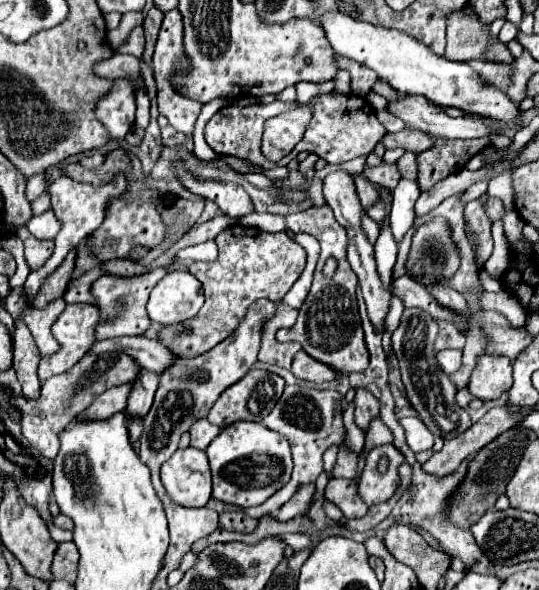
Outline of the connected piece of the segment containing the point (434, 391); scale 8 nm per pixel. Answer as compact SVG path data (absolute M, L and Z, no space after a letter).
M405 309L401 323L391 337L391 343L399 359L401 377L407 387L407 395L413 409L419 413L421 421L433 431L433 435L439 435L443 439L453 439L471 427L471 419L465 409L459 409L455 405L457 389L449 381L449 377L437 367L435 347L433 347L435 337L437 337L437 321L429 313L421 309Z

